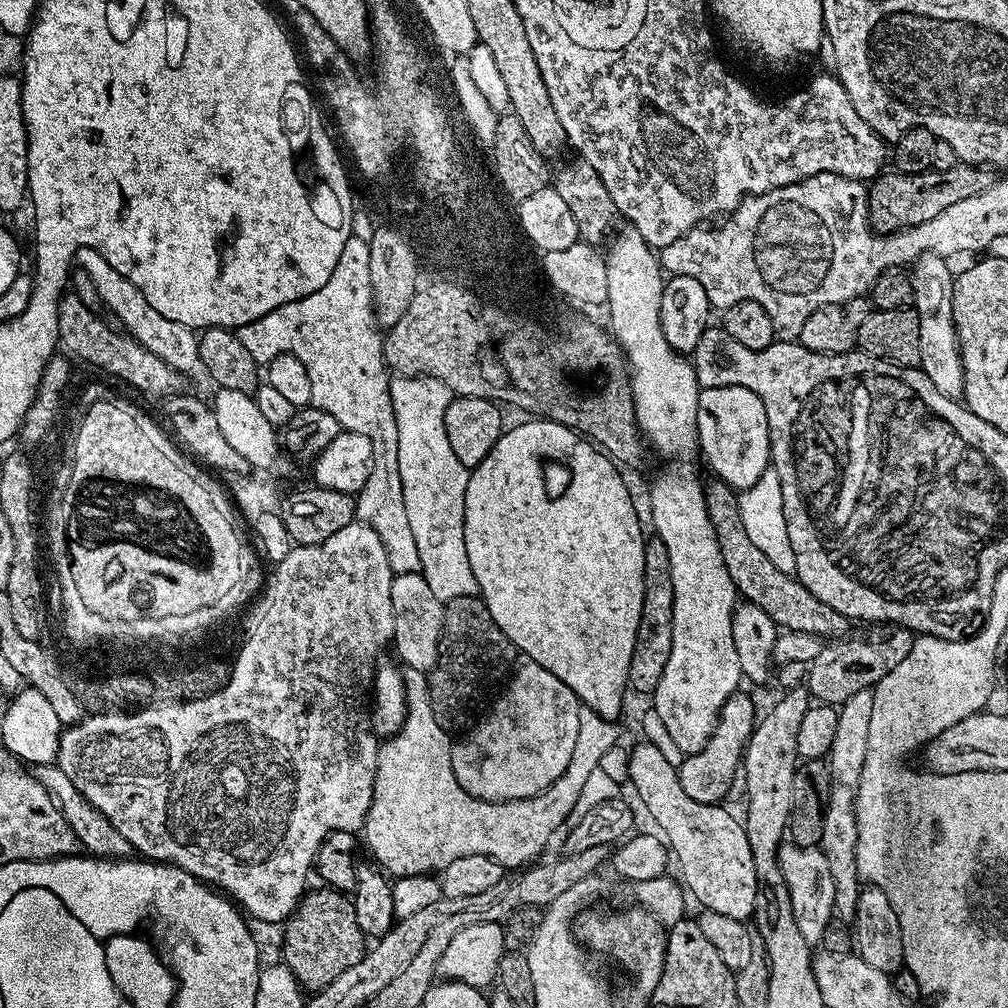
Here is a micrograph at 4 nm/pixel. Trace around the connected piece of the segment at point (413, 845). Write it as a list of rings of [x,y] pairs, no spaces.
[[[404,668],[404,693],[406,694],[406,714],[402,726],[380,745],[378,766],[374,778],[374,798],[364,819],[362,840],[368,843],[372,851],[371,859],[389,877],[427,876],[439,873],[450,862],[466,858],[466,854],[482,854],[494,858],[505,870],[523,869],[537,859],[536,856],[552,840],[556,831],[568,823],[570,810],[578,803],[578,797],[593,770],[598,770],[608,756],[608,751],[616,744],[620,732],[616,720],[602,718],[594,710],[581,707],[578,714],[578,738],[574,742],[574,754],[570,754],[570,766],[555,782],[539,796],[527,796],[521,800],[479,800],[472,796],[454,778],[452,769],[453,737],[434,718],[430,710],[428,677],[425,673]]]

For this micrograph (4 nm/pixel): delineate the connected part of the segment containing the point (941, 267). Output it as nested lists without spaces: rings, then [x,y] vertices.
[[[927,252],[911,265],[912,307],[918,314],[918,354],[920,371],[934,382],[942,394],[960,400],[964,394],[964,371],[960,357],[960,343],[954,326],[954,272],[948,269],[949,261],[943,256]]]

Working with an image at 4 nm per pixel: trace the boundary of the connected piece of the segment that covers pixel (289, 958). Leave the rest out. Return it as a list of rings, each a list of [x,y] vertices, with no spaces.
[[[319,887],[313,892],[311,889],[301,899],[295,912],[288,917],[282,928],[283,963],[288,965],[288,969],[304,990],[319,990],[330,986],[334,978],[362,959],[366,951],[366,937],[358,926],[352,900],[337,889]]]

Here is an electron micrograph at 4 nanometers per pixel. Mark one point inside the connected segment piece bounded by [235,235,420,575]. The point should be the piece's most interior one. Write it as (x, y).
(333, 332)

